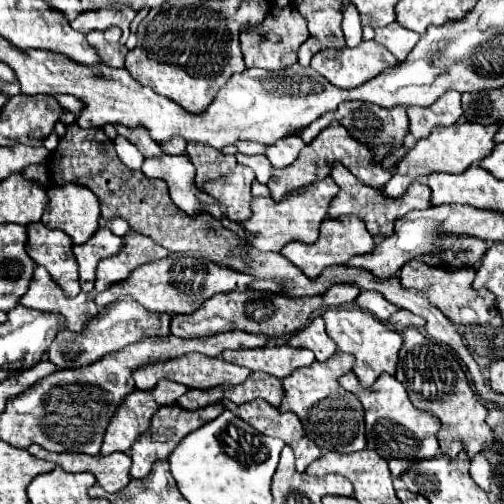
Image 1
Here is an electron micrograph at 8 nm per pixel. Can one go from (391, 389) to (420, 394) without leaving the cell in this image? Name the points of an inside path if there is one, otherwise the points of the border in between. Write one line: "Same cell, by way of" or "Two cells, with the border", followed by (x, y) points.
Two cells, with the border (395, 376), (397, 381), (405, 387), (411, 403), (418, 410), (431, 413), (441, 422), (441, 430), (437, 435), (437, 441), (439, 442), (442, 454)

